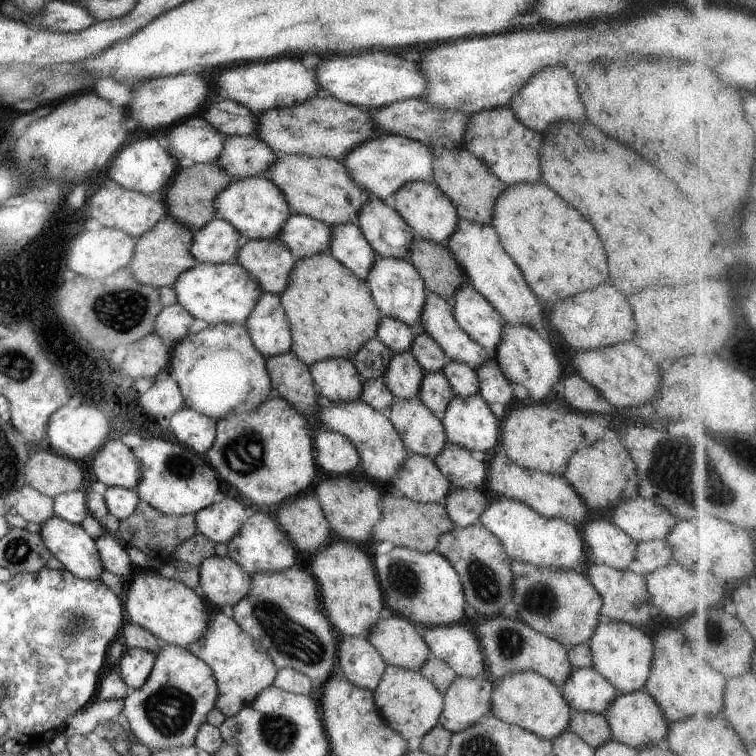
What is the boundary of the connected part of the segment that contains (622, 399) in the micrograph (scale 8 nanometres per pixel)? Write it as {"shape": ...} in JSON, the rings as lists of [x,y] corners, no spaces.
{"shape":[[[633,340],[598,350],[578,350],[570,360],[576,372],[619,409],[638,408],[642,404],[648,404],[660,392],[662,380],[658,364],[654,364],[652,358],[646,356]]]}

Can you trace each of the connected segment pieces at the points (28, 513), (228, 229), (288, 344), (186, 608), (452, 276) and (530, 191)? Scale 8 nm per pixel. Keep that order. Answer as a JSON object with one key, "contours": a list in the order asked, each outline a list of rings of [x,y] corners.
{"contours":[[[[28,484],[17,493],[17,502],[14,507],[16,514],[26,523],[33,522],[42,525],[55,516],[53,499],[37,492]]],[[[216,218],[193,234],[191,253],[205,264],[225,264],[236,260],[244,240],[232,224]]],[[[264,293],[246,320],[248,335],[265,359],[288,353],[292,347],[291,329],[278,295]]],[[[158,567],[135,569],[130,583],[126,583],[126,597],[122,598],[124,610],[132,625],[148,630],[165,644],[188,649],[207,630],[209,614],[198,590],[190,589],[175,579],[163,578]]],[[[415,238],[407,258],[425,280],[426,289],[430,293],[450,300],[463,286],[463,271],[445,245]]],[[[522,182],[516,186],[505,186],[504,192],[494,204],[491,225],[499,236],[500,244],[520,268],[528,286],[544,305],[558,304],[574,294],[592,290],[608,282],[606,252],[596,230],[584,216],[580,216],[580,212],[570,208],[570,204],[564,204],[564,200],[560,200],[560,196],[556,196],[556,192],[544,184]]]]}

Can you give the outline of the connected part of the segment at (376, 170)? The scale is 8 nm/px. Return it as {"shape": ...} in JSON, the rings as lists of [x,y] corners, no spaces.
{"shape":[[[379,132],[377,136],[356,148],[342,162],[353,180],[374,198],[385,200],[399,189],[414,182],[434,182],[433,150],[427,145],[399,136]]]}

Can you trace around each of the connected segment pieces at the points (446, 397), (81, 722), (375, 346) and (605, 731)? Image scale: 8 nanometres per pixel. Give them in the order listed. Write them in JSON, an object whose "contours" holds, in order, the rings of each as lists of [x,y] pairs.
{"contours":[[[[436,372],[425,374],[418,398],[441,420],[455,395],[443,372]]],[[[122,701],[92,702],[86,708],[72,714],[66,720],[65,735],[70,738],[75,735],[92,733],[103,721],[120,720]]],[[[374,338],[356,355],[351,355],[350,362],[358,370],[361,381],[366,384],[383,377],[392,356],[391,351],[378,338]]],[[[572,711],[569,730],[594,750],[613,740],[606,718],[599,713]]]]}

